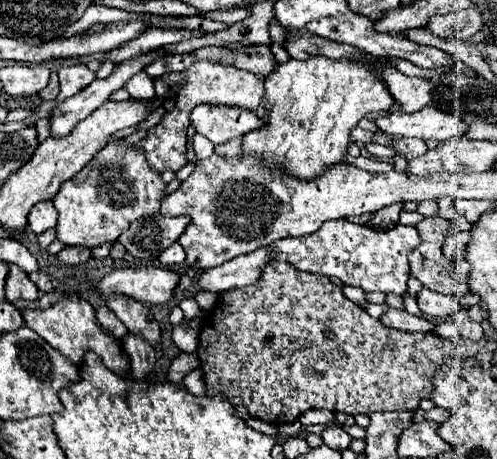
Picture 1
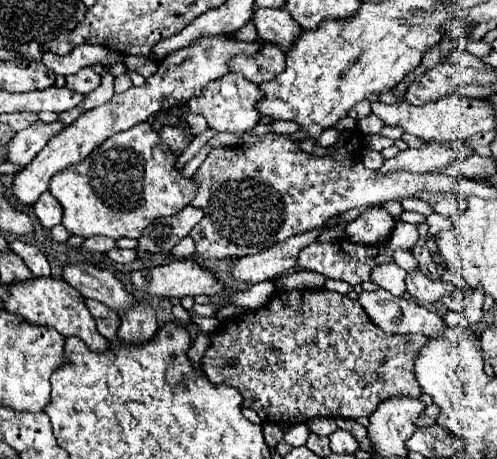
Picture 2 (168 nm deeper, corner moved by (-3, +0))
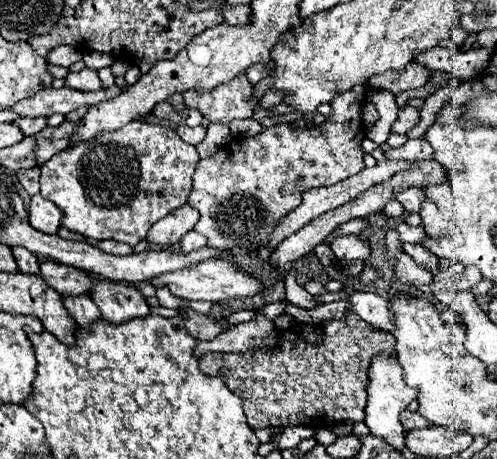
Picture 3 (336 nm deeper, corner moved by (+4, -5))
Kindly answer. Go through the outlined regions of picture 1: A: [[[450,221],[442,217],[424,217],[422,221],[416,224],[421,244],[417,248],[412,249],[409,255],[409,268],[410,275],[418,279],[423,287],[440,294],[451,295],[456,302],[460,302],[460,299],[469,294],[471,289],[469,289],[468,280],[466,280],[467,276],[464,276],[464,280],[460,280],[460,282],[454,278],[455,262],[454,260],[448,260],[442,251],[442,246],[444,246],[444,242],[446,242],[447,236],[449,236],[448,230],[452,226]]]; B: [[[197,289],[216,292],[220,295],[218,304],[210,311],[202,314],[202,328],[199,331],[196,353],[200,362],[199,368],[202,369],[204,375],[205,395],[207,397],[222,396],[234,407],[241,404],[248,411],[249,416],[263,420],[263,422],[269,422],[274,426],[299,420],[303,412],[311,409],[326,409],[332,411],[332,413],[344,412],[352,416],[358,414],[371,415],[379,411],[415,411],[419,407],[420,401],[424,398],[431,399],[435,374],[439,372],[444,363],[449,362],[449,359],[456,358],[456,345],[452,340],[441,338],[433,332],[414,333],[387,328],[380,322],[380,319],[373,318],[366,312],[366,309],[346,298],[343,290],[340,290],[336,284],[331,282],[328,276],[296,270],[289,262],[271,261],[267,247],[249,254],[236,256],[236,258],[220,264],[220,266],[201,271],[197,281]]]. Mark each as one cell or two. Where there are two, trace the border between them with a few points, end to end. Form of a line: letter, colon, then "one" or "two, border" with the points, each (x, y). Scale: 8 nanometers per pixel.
A: one
B: two, border (270, 260), (261, 270), (261, 274), (256, 281), (242, 287), (226, 289), (219, 293)

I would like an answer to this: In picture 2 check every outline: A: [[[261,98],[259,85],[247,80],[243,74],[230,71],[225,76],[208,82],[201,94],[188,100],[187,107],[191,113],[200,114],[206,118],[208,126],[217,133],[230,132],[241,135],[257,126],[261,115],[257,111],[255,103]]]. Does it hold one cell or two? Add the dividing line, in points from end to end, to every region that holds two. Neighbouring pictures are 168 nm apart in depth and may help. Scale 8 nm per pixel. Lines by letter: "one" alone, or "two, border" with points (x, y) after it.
A: one

